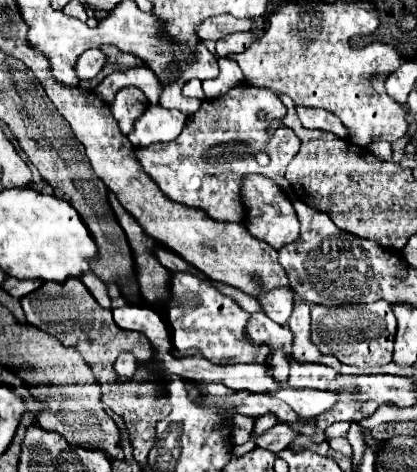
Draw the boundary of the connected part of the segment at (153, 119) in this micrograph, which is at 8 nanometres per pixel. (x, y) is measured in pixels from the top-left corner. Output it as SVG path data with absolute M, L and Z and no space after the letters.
M148 107L136 121L136 127L128 135L128 139L136 149L152 145L156 141L172 141L180 135L187 119L178 109Z

